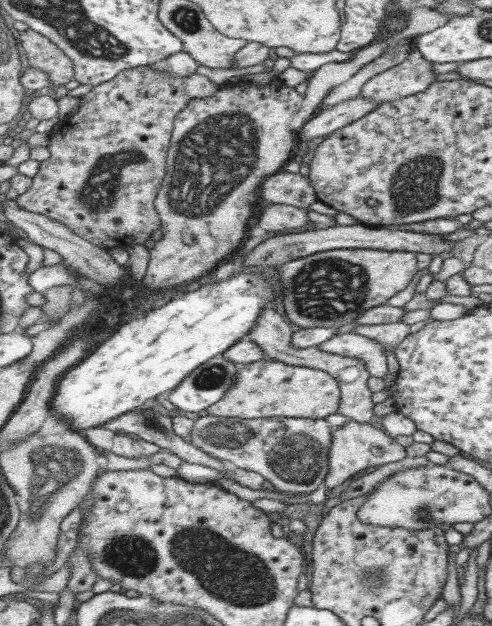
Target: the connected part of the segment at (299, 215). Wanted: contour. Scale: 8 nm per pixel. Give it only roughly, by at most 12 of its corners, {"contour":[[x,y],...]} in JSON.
{"contour":[[272,204],[258,224],[266,231],[303,229],[310,208]]}

